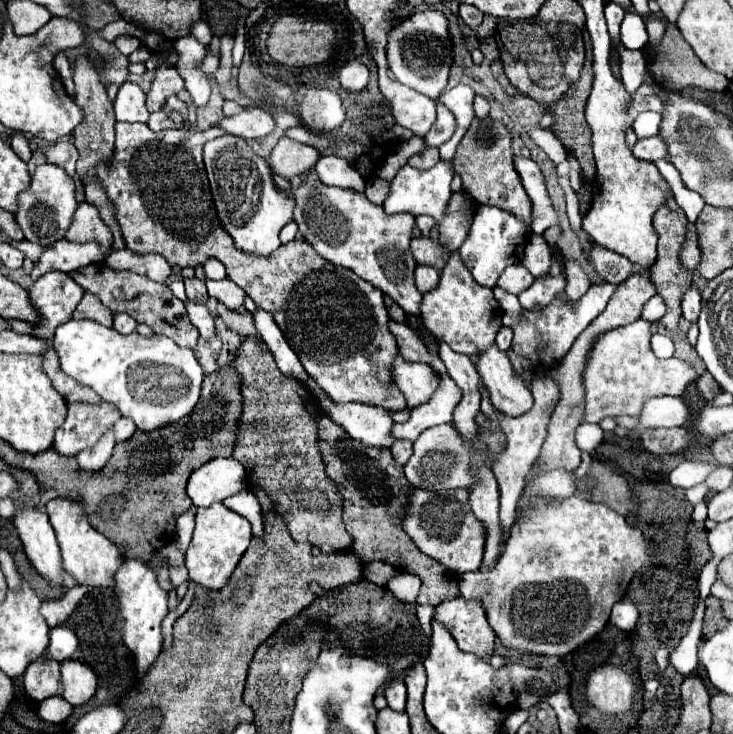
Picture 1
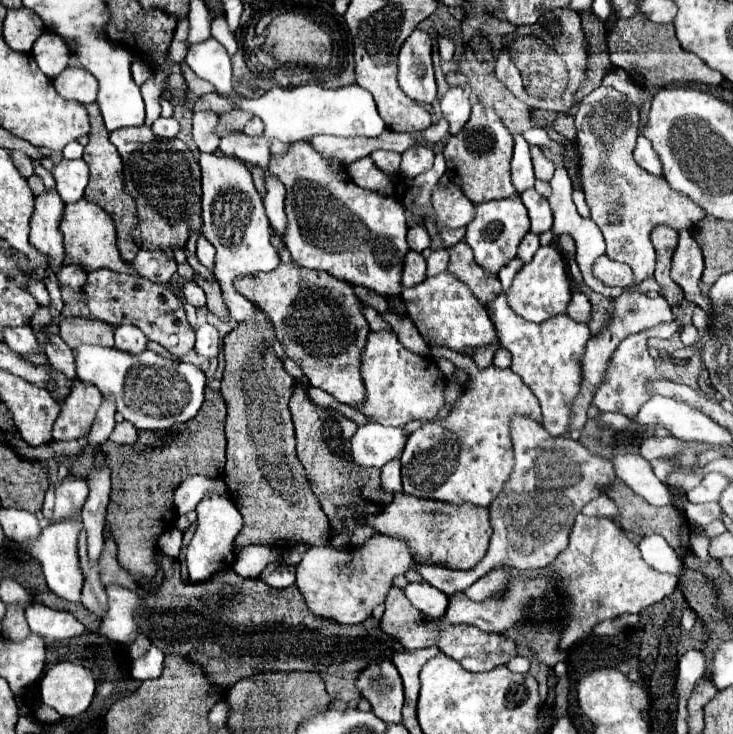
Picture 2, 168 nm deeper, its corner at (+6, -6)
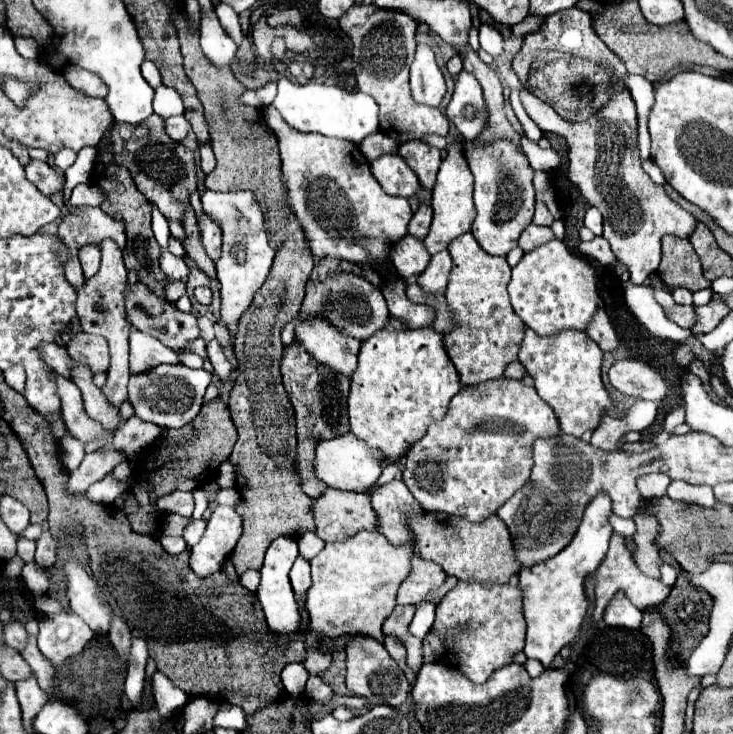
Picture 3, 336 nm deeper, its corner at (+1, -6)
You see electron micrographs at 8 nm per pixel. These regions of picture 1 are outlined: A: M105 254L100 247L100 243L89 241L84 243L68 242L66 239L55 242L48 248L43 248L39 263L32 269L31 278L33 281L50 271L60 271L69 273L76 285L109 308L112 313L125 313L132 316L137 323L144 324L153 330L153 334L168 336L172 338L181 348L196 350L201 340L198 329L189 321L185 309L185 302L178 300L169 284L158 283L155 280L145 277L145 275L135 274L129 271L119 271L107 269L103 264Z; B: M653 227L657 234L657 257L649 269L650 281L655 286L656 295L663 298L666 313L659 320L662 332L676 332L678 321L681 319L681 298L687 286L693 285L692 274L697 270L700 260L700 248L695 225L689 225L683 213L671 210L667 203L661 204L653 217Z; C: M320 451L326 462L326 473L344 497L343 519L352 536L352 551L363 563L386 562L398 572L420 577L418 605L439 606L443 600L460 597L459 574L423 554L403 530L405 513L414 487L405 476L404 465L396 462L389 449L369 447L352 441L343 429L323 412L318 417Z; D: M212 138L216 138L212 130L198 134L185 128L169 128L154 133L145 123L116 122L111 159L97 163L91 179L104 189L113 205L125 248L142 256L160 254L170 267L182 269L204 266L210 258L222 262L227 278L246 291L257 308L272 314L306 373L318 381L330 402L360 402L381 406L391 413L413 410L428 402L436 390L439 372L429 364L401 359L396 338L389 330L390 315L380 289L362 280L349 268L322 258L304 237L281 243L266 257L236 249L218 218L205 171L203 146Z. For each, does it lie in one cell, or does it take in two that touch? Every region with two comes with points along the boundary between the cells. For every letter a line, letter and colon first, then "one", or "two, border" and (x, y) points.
A: two, border (102, 263), (84, 265), (73, 269), (69, 273)
B: two, border (688, 224), (680, 253), (680, 262), (692, 273)
C: one
D: two, border (398, 352), (391, 365), (391, 376), (393, 383), (405, 397), (405, 402), (409, 408)

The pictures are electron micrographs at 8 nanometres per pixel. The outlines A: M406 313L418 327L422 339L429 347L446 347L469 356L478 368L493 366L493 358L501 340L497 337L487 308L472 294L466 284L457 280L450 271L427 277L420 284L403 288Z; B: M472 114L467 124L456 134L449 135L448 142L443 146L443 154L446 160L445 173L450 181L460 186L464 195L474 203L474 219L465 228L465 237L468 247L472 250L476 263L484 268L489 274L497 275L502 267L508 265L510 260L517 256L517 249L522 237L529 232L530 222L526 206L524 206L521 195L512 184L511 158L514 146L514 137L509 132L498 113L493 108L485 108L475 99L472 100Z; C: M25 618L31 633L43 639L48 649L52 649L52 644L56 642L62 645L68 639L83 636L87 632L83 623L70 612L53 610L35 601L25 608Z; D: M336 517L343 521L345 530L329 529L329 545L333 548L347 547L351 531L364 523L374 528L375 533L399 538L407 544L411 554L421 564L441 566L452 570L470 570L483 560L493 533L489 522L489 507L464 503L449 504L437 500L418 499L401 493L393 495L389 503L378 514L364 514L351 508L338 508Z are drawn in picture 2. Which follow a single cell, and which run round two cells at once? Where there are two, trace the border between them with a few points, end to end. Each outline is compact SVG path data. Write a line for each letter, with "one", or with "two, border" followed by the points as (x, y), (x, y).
A: two, border (497, 339), (486, 345), (469, 347), (462, 352)
B: two, border (519, 194), (496, 199), (474, 203)
C: one
D: one

